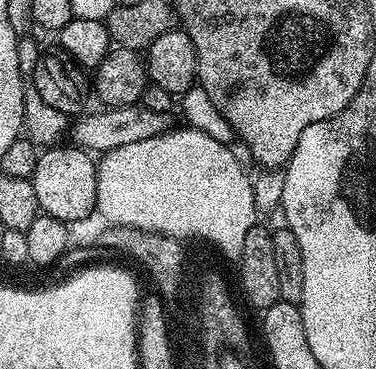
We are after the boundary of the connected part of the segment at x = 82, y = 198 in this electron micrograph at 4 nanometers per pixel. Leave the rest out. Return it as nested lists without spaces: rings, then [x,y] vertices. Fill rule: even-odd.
[[[51,146],[40,151],[37,170],[31,175],[33,190],[37,190],[39,211],[44,216],[52,216],[68,225],[75,219],[85,218],[95,210],[97,194],[97,160],[90,151],[78,146],[63,148]]]

